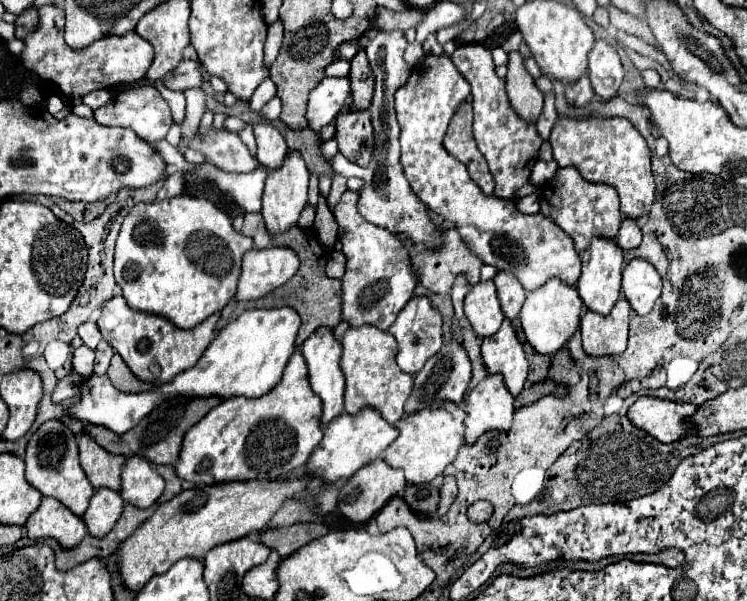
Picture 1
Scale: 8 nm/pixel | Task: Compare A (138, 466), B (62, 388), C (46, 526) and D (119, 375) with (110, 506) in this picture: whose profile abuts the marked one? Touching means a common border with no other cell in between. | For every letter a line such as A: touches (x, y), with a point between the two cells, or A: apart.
A: touches (121, 497)
B: apart
C: touches (85, 524)
D: apart

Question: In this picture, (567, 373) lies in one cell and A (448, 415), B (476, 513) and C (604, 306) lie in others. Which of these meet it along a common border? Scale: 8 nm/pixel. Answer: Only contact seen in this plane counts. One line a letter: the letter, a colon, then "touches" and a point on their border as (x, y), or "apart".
A: apart
B: apart
C: apart

